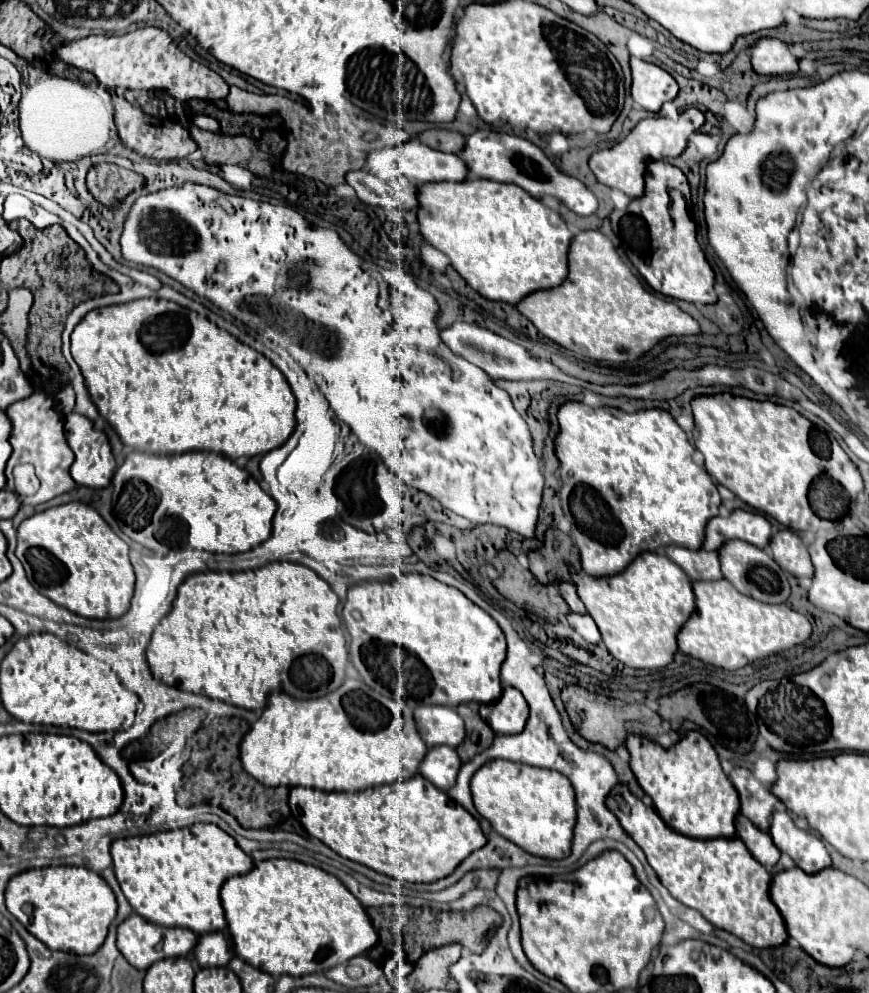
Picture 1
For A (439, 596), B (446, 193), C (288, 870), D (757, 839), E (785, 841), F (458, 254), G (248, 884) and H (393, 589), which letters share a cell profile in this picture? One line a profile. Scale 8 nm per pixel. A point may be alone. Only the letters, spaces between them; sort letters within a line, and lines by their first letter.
A H
B F
C G
D
E

